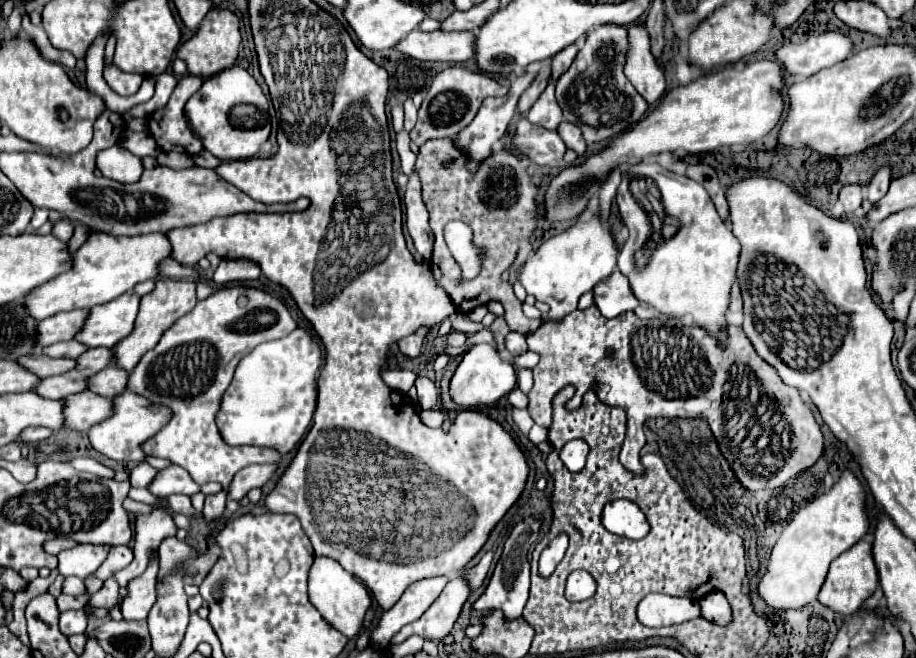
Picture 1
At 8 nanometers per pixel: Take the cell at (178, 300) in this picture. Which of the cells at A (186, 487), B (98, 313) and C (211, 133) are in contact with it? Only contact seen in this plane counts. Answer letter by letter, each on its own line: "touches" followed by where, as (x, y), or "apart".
A: apart
B: touches (133, 327)
C: apart

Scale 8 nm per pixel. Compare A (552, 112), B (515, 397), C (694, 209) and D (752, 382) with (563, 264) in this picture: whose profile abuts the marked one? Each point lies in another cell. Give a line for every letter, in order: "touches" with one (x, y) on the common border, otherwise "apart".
A: apart
B: apart
C: touches (616, 259)
D: touches (560, 318)

